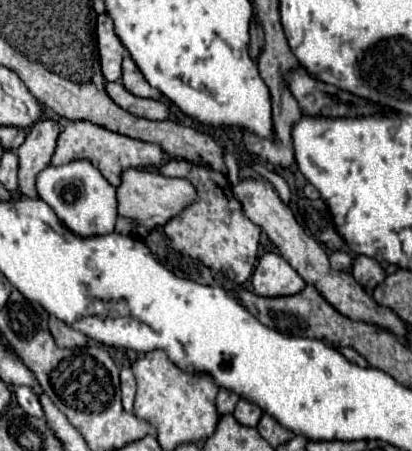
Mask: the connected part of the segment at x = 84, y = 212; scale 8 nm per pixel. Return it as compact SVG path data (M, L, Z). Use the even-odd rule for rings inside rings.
M85 160L69 162L63 166L47 166L37 176L37 194L53 208L57 218L77 236L81 238L93 238L113 232L115 218L117 218L117 200L115 200L115 188L101 176L101 172ZM65 183L74 183L77 187L77 197L74 202L67 202L60 192L60 186Z

